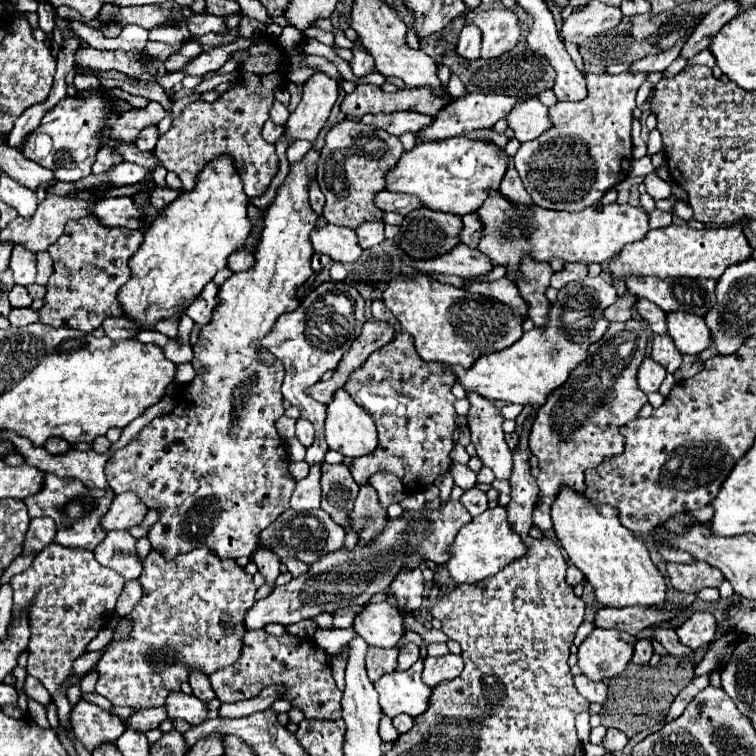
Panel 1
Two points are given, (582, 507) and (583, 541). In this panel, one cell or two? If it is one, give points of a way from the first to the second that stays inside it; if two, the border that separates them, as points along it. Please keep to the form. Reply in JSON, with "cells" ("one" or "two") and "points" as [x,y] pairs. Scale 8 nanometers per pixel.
{"cells":"one","points":[[580,524]]}

